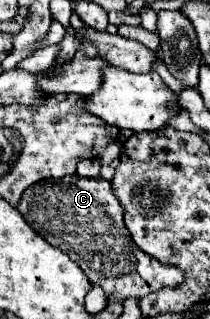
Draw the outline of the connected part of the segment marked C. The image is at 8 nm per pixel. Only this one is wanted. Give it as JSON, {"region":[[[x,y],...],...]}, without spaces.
{"region":[[[78,174],[64,176],[64,178],[48,178],[32,184],[24,190],[20,204],[16,206],[24,220],[52,246],[58,246],[70,260],[74,260],[82,272],[88,276],[92,286],[100,286],[106,294],[106,298],[116,298],[118,302],[124,302],[128,298],[142,298],[150,292],[162,290],[162,288],[176,288],[184,282],[184,270],[172,264],[162,264],[156,258],[150,258],[150,254],[144,254],[128,234],[128,228],[124,224],[124,210],[120,206],[120,200],[112,192],[112,186],[102,176],[96,178],[84,178]]]}

